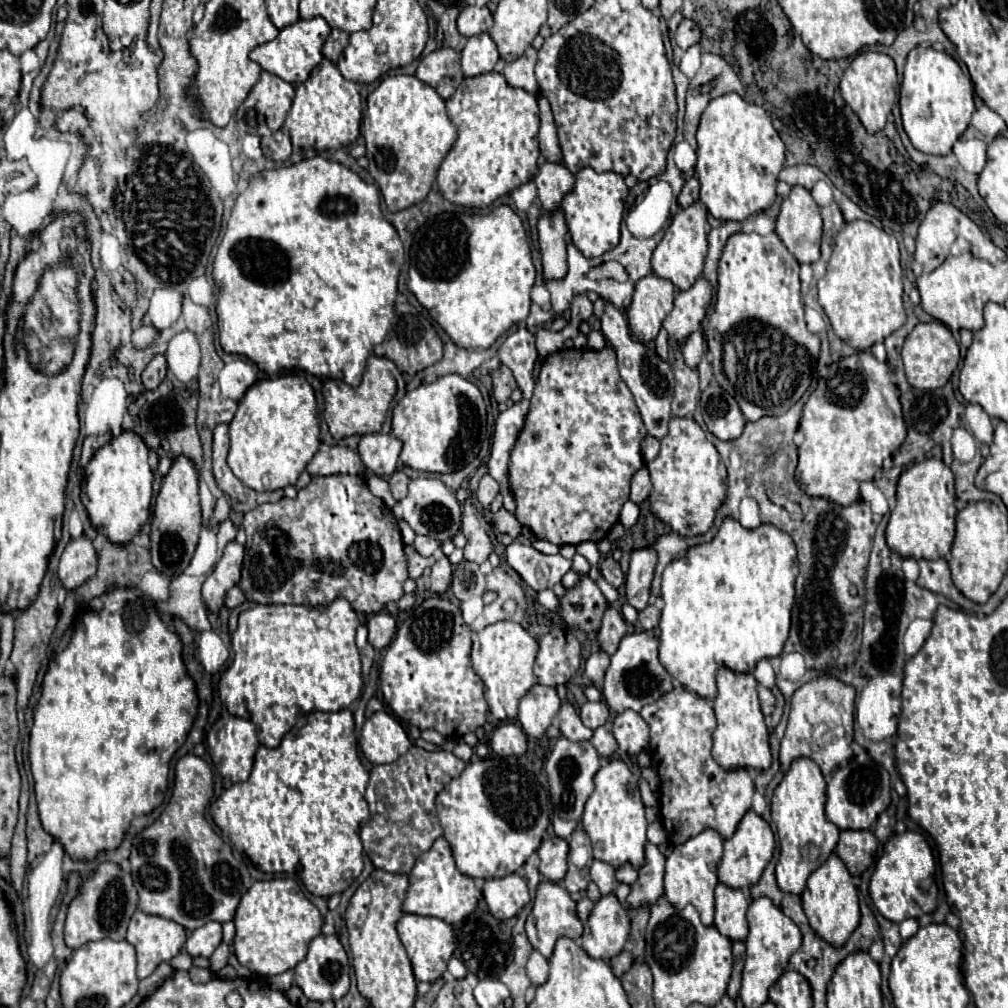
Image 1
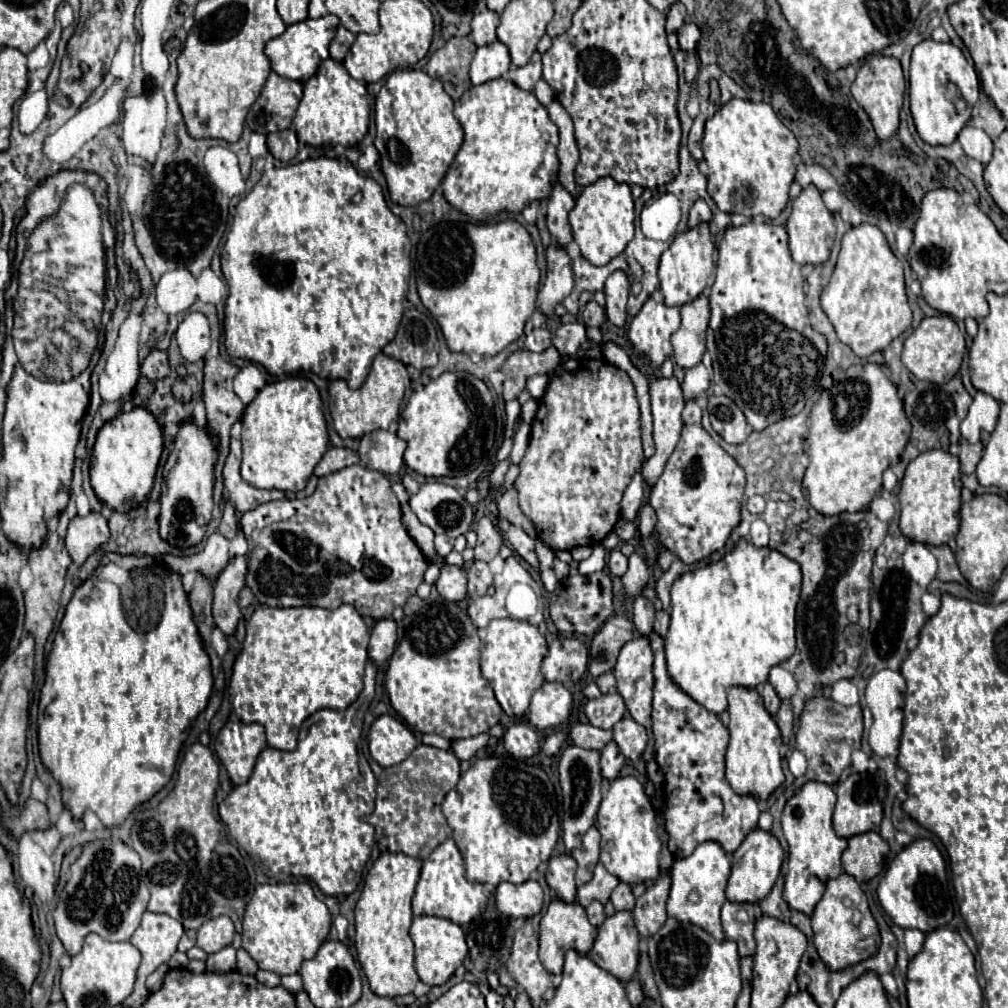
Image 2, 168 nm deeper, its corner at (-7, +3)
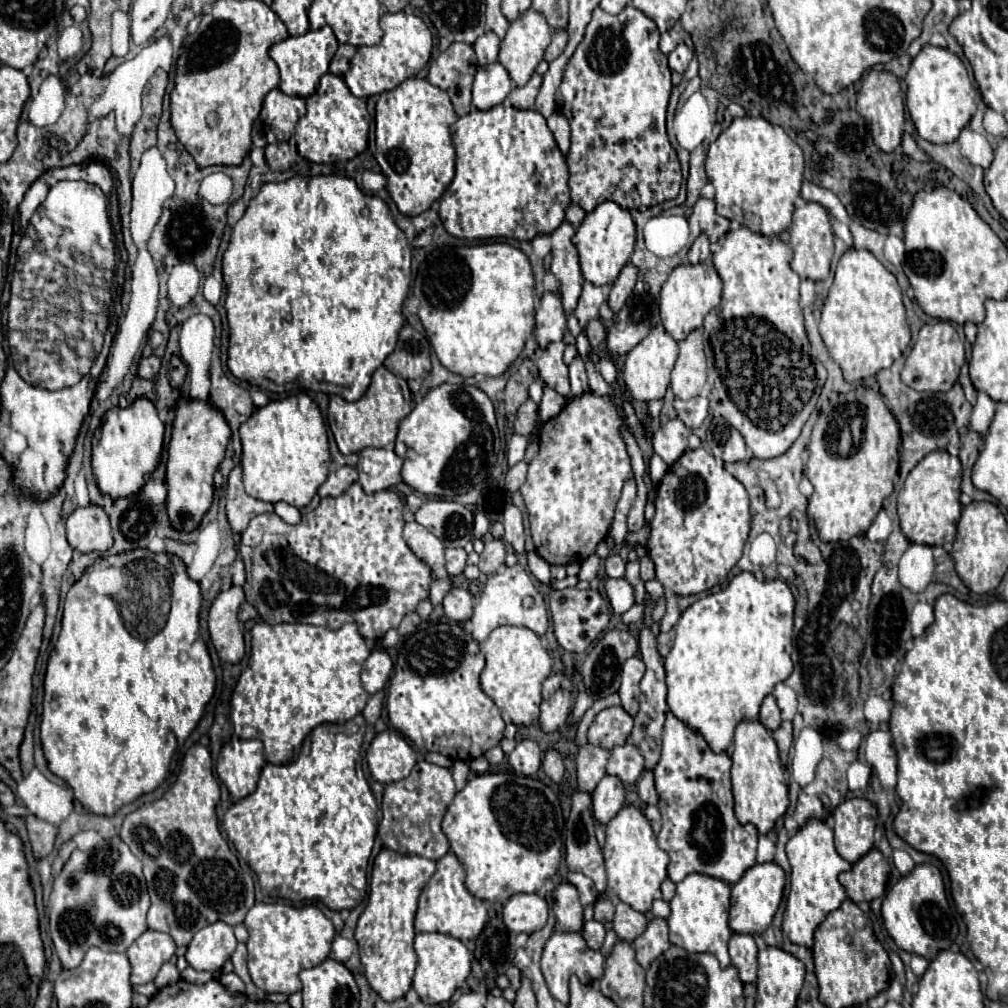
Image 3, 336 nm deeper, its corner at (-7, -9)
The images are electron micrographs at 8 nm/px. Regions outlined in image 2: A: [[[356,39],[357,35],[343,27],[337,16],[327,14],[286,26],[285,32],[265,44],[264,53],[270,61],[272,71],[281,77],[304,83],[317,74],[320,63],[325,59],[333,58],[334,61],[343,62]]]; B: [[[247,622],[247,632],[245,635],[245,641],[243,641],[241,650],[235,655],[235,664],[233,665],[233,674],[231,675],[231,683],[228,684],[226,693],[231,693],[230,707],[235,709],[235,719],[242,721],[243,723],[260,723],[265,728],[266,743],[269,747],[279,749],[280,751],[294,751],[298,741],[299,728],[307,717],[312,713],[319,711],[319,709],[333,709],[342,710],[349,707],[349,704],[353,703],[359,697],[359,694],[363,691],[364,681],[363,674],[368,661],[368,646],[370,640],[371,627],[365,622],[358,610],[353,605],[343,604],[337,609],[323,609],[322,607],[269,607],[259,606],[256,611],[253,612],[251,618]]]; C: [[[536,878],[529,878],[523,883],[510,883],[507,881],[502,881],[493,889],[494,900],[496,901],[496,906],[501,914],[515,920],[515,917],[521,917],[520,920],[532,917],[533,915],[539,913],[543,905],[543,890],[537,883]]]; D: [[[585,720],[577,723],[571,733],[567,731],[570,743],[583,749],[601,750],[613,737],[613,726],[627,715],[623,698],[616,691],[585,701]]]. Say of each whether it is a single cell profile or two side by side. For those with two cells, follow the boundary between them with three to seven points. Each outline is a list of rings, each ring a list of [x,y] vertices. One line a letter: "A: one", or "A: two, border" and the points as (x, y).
A: two, border (340, 24), (336, 28), (328, 47), (330, 57)
B: one
C: one
D: two, border (584, 720), (600, 728), (611, 730)

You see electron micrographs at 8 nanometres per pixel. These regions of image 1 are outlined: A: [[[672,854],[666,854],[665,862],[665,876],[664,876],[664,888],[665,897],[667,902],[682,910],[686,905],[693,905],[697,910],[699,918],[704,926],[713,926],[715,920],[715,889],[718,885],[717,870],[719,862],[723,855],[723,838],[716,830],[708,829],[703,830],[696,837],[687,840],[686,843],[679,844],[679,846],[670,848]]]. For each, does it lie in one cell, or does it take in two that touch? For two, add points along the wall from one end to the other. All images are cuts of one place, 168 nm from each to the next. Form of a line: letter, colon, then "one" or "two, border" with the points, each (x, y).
A: one

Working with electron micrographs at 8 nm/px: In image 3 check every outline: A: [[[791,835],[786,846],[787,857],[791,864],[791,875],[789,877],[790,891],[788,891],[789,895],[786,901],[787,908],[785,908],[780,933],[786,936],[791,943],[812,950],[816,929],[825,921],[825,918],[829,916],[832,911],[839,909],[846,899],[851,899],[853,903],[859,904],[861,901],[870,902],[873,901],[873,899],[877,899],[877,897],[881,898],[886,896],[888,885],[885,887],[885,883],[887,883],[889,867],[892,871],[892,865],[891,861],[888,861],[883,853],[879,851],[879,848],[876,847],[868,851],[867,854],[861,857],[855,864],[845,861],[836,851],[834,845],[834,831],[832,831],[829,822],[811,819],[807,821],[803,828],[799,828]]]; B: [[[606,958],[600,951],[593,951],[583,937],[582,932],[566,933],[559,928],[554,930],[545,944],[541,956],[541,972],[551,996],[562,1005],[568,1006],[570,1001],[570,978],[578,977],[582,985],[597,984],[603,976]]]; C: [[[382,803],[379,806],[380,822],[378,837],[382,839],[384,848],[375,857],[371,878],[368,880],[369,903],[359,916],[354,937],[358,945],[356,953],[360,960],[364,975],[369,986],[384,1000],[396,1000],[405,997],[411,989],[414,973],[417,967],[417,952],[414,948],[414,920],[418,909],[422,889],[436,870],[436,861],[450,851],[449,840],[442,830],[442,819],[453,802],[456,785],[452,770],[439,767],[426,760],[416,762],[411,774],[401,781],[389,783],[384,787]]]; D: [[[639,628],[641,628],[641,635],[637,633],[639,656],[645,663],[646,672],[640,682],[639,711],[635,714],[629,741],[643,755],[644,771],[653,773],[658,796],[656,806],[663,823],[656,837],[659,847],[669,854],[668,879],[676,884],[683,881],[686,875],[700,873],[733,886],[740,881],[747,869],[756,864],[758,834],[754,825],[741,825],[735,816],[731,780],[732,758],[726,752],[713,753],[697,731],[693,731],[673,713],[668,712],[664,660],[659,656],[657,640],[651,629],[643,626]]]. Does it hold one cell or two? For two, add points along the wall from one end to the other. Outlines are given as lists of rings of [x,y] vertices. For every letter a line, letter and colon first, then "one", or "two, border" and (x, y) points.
A: two, border (852, 864), (849, 870), (843, 871), (837, 877), (848, 898)
B: one
C: two, border (384, 848), (387, 847), (405, 854), (418, 854), (432, 858), (435, 861)
D: two, border (668, 712), (665, 715), (662, 729), (660, 755), (654, 769), (651, 771)

